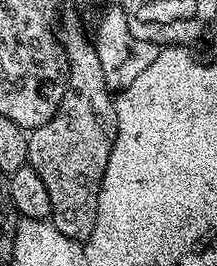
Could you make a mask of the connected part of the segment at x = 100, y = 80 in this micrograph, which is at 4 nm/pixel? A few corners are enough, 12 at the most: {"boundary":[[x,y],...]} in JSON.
{"boundary":[[74,17],[57,30],[64,99],[29,130],[56,231],[84,243],[116,143],[100,55]]}

